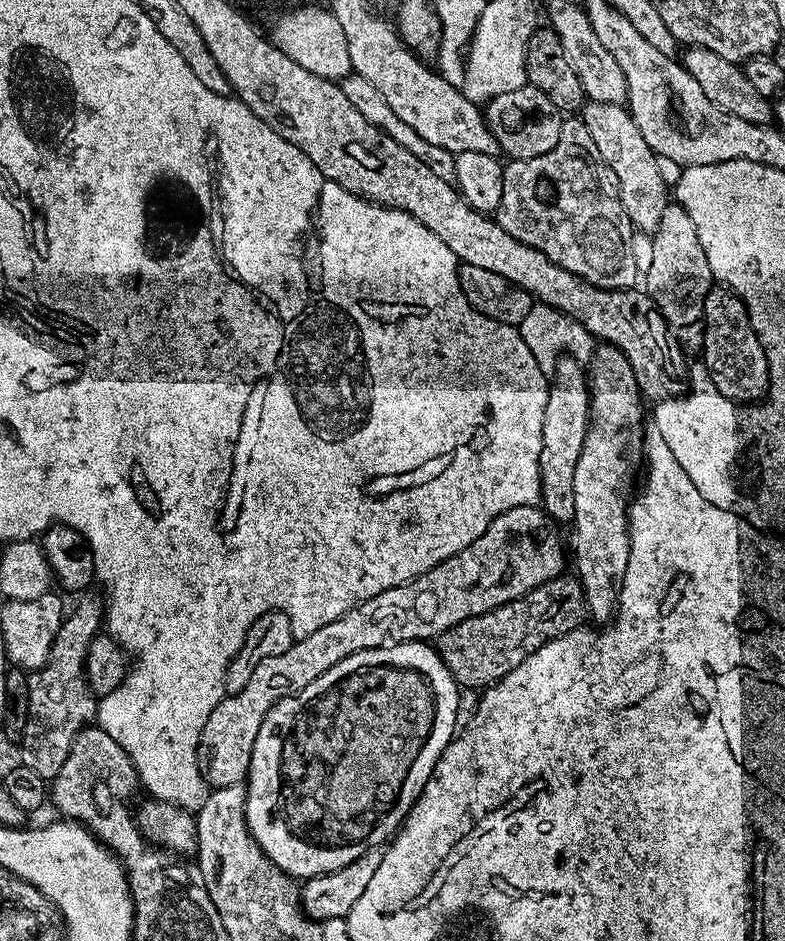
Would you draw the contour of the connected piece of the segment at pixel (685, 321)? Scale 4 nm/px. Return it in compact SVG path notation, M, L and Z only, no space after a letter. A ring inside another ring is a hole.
M669 203L662 214L662 222L652 236L654 246L654 262L646 275L646 291L652 297L656 307L660 309L662 318L672 330L672 337L677 340L685 353L699 353L704 347L704 303L708 292L714 287L710 262L706 262L706 250L702 250L702 242L698 242L698 230L694 230L694 221L680 204Z

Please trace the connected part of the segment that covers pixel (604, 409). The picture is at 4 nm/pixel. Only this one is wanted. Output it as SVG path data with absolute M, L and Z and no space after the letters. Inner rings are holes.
M601 343L592 353L590 367L587 369L590 381L590 419L588 433L582 446L582 458L578 458L578 467L574 469L574 518L570 525L573 532L570 540L570 556L576 559L575 575L584 588L584 597L588 603L588 616L591 619L608 622L617 615L620 587L630 562L630 538L628 537L628 506L620 492L632 484L636 471L642 468L642 427L644 408L640 405L642 393L634 376L634 370L622 354L612 344Z

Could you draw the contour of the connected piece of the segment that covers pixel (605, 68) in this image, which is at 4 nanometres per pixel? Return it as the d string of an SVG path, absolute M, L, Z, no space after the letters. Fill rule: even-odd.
M579 3L554 5L550 26L558 34L562 50L566 50L566 58L570 66L574 66L574 74L578 74L578 82L582 82L585 97L591 102L624 104L628 98L626 74L622 74L618 61L602 47L602 41L594 35L594 26L590 26L590 18L583 7Z

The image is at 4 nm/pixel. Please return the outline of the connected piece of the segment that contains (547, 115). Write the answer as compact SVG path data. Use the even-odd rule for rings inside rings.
M530 83L518 90L510 90L507 94L498 94L493 100L487 101L486 119L488 129L500 144L500 151L512 160L529 160L542 154L550 154L554 146L558 146L558 138L562 134L565 117L558 106L542 94Z

